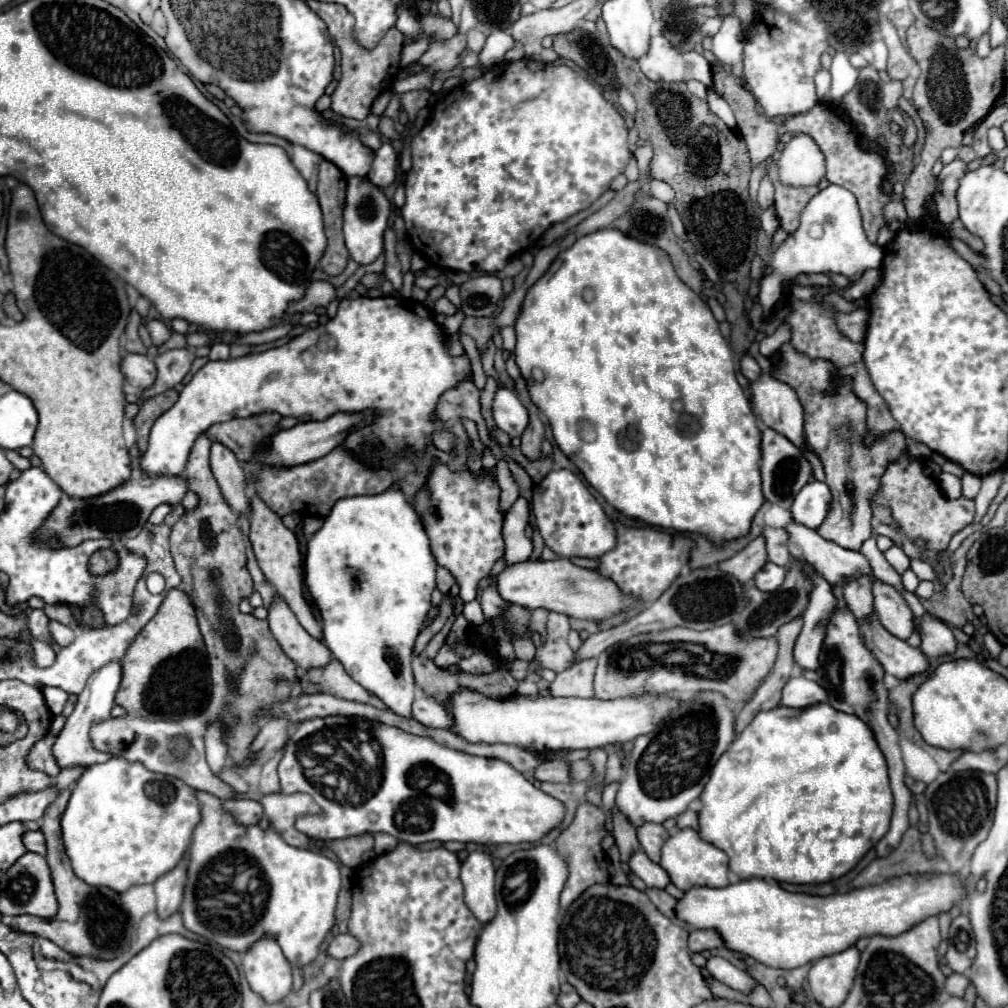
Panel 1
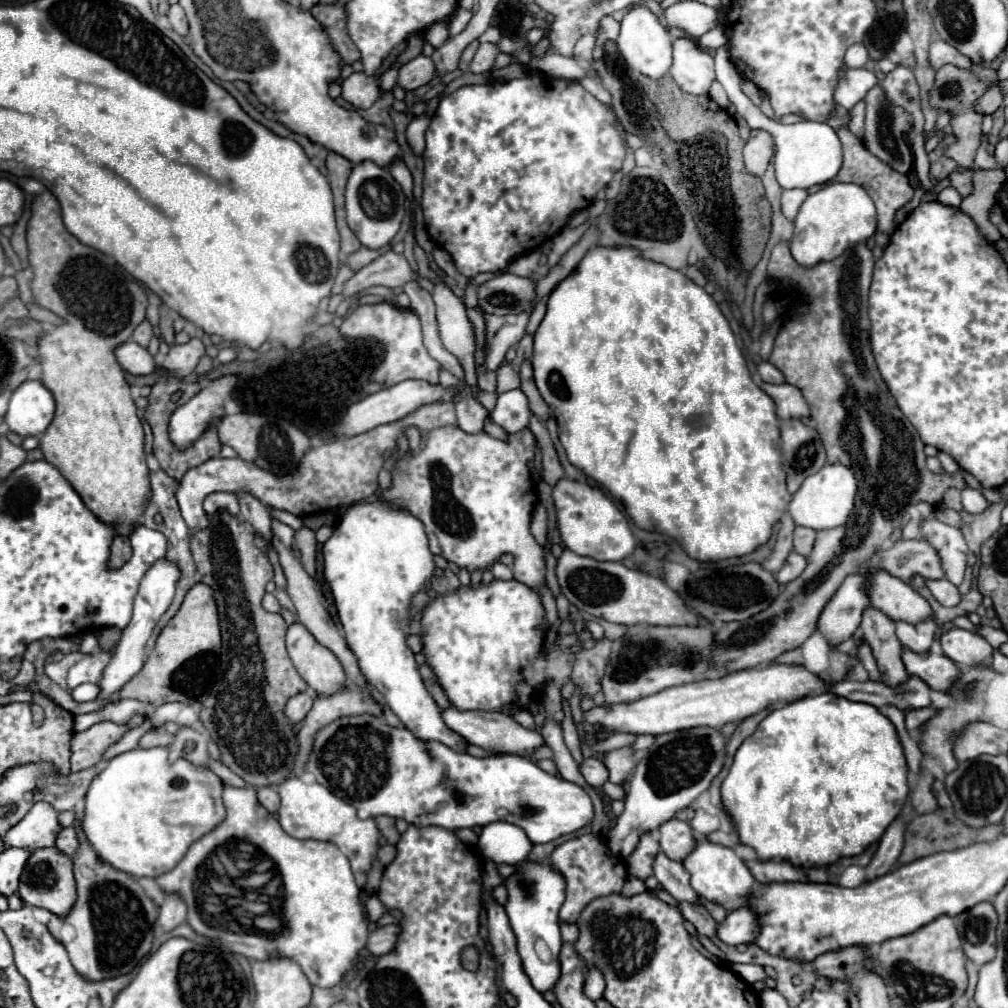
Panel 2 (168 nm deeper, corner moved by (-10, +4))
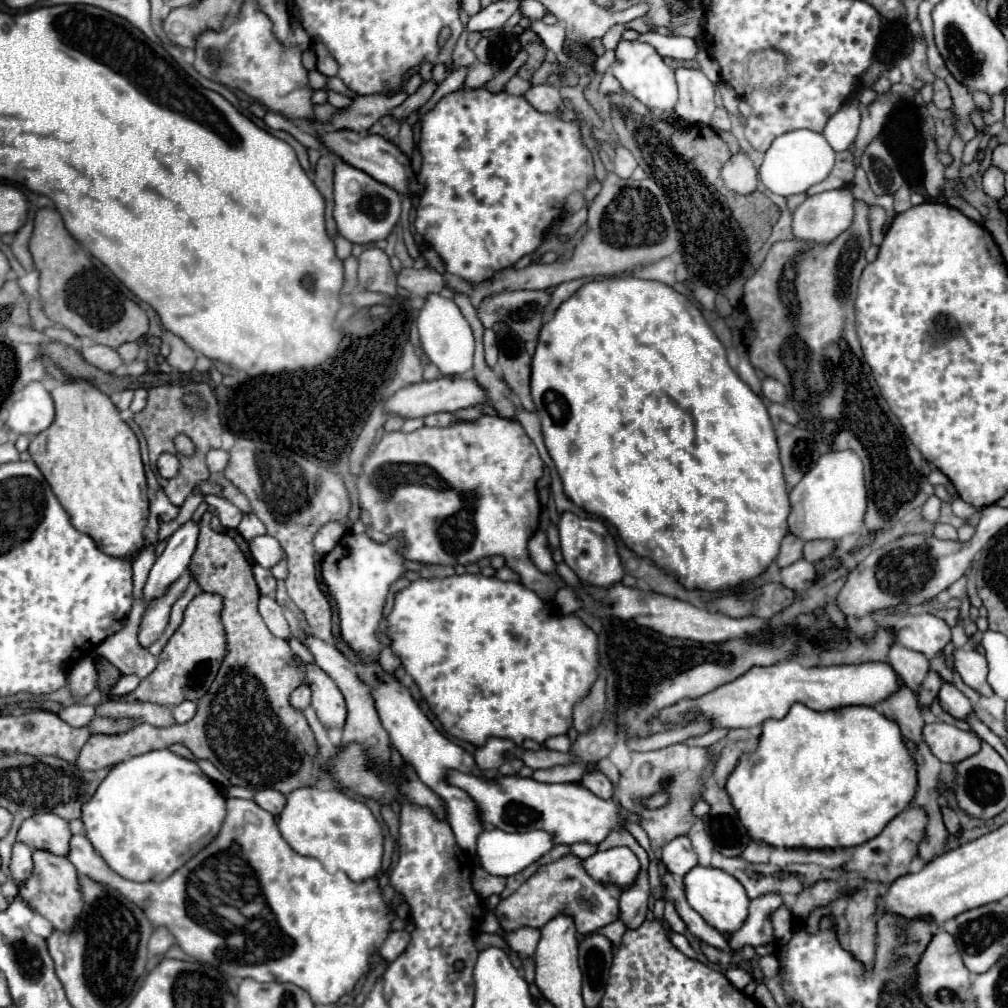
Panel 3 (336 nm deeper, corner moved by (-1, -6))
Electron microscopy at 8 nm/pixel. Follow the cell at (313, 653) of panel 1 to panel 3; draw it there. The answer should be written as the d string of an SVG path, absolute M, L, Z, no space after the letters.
M304 664L304 684L312 690L312 708L316 710L322 726L342 728L346 722L346 702L334 680L316 664Z

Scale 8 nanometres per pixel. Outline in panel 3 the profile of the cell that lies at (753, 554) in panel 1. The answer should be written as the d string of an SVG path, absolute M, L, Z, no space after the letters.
M788 534L784 540L782 540L782 546L780 546L780 554L776 558L776 564L780 568L784 566L790 566L794 564L796 560L802 558L802 546L804 546L804 540L798 540L796 536Z

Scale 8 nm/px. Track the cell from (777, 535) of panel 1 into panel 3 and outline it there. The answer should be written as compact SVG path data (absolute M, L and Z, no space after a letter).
M812 540L804 542L804 560L808 562L818 562L820 558L828 556L836 548L834 540Z

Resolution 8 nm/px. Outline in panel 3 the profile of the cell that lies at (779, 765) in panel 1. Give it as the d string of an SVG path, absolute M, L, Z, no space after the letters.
M794 704L784 718L766 720L762 724L762 734L760 734L756 748L748 756L742 756L738 760L736 768L728 776L726 790L728 790L728 796L732 798L732 806L736 806L736 814L740 818L740 822L744 822L744 828L748 830L748 836L754 842L768 844L774 848L808 848L808 850L852 848L852 846L860 846L860 844L876 838L876 834L880 834L880 830L884 830L884 826L896 814L906 810L906 806L912 802L914 790L916 790L916 764L914 764L912 754L906 750L906 746L902 742L898 724L884 718L872 706L844 706L844 708L826 710L826 712L816 712L816 710L806 708L804 704Z

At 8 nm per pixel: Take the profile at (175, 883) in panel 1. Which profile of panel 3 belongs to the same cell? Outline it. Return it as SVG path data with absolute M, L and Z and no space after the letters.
M160 926L160 928L154 930L154 934L152 934L150 942L148 942L148 952L150 954L164 954L172 944L174 944L174 938L172 938L170 930Z

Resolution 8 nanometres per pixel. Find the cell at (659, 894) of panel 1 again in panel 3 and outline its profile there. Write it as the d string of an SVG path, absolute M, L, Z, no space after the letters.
M700 942L700 948L702 948L704 956L706 956L712 964L722 966L722 972L728 968L728 964L730 964L730 960L732 960L732 954L730 954L730 952L726 952L726 950L716 950L714 946L704 946L704 942Z

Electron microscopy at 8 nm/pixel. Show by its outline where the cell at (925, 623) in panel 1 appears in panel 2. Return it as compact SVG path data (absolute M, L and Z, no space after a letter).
M953 628L943 634L941 646L945 656L965 666L981 666L993 656L993 646L985 638L961 628Z

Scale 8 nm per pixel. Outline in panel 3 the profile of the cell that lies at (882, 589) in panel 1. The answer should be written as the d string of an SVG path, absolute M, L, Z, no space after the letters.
M892 644L888 662L898 672L898 676L904 680L904 684L914 692L918 692L922 680L926 678L928 670L930 670L928 658L924 658L924 654L920 654L916 650L908 650L900 644Z

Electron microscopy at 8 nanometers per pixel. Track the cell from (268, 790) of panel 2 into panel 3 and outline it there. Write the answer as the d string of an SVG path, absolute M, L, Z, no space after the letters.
M258 790L256 792L256 796L254 796L254 802L260 806L260 808L264 808L266 812L270 812L270 814L280 814L282 812L282 808L284 808L284 794L280 794L280 792L276 792L276 790Z

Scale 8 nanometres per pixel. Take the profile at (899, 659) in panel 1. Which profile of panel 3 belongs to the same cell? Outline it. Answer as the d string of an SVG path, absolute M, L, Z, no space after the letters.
M946 680L942 682L938 692L938 702L942 710L954 718L966 718L970 714L970 700L952 682Z

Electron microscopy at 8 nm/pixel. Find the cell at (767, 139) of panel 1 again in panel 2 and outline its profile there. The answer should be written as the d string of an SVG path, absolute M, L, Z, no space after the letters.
M751 130L751 138L743 148L745 168L753 176L763 176L773 156L773 138L765 130Z

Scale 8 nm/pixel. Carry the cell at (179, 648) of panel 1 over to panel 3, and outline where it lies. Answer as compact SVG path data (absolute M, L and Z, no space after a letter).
M198 594L188 604L180 628L172 634L172 638L160 652L154 672L144 678L134 692L120 696L118 702L152 702L160 706L176 706L184 700L200 700L210 688L226 654L226 636L220 622L220 610L222 598L218 594Z

